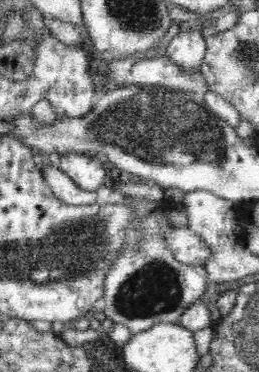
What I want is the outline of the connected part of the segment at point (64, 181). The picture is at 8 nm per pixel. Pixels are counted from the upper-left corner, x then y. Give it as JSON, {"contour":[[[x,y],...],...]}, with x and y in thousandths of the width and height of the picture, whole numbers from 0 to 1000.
{"contour":[[[220,425],[197,446],[170,449],[166,468],[208,524],[243,546],[290,554],[375,548],[371,513],[324,513],[305,497],[293,497],[263,470],[236,462]]]}

